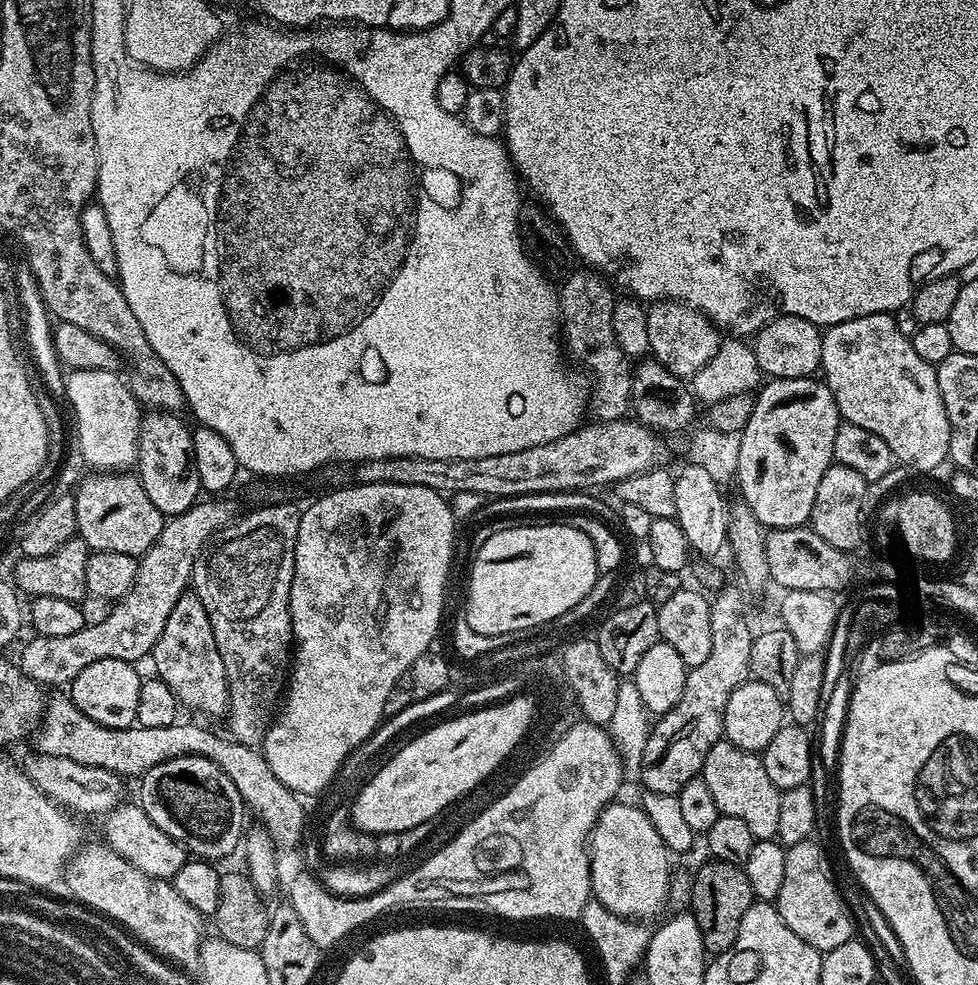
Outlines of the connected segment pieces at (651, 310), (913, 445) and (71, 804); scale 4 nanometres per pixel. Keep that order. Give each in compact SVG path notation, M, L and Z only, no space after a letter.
M657 300L647 309L649 326L649 353L676 376L689 378L695 372L703 373L718 354L722 333L699 310L679 300Z
M875 312L874 314L866 314L858 318L850 318L846 322L827 325L822 332L822 358L820 359L820 366L822 369L822 379L828 385L828 389L834 394L834 402L838 406L841 417L847 423L854 426L863 426L864 429L870 430L870 434L878 434L878 438L882 438L882 442L886 442L886 446L890 446L893 457L899 463L901 460L906 467L913 468L916 472L932 472L943 460L947 461L949 459L950 422L946 414L946 406L942 402L942 390L938 390L938 378L936 377L935 367L922 362L922 358L918 358L918 353L915 352L909 336L902 334L902 330L898 330L898 322L893 313Z
M32 754L28 761L23 761L22 770L34 782L34 786L38 786L38 790L45 792L57 805L76 814L81 814L80 812L85 812L88 816L94 815L95 812L107 814L113 808L120 807L125 799L125 781L115 772L102 770L98 766L86 766L70 758Z

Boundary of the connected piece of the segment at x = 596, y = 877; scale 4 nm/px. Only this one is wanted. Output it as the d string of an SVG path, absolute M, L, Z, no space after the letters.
M613 802L600 812L600 817L596 823L592 825L591 833L588 837L588 870L590 874L590 882L592 883L592 896L595 903L601 904L606 910L610 910L616 916L623 916L625 920L634 920L637 922L651 921L651 916L656 916L664 908L664 903L668 900L668 859L670 853L668 848L662 842L662 838L658 838L658 830L654 830L654 822L650 822L650 818L644 812L643 808L632 804L620 804L621 802Z

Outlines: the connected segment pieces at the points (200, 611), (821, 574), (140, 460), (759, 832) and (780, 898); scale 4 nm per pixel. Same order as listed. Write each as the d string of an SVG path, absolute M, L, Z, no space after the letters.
M189 590L174 602L170 618L158 642L152 647L150 661L156 667L155 675L175 694L176 699L186 709L193 708L204 716L223 717L228 710L228 679L222 654L218 654L218 642L214 642L214 630L206 614L206 606Z
M806 526L771 529L765 539L764 553L767 556L769 579L785 591L798 589L836 594L852 580L852 558L830 546Z
M152 410L140 421L135 463L140 485L146 490L146 498L150 498L150 502L154 502L154 506L168 518L180 516L191 508L202 492L195 465L193 429L187 428L180 419L174 412Z
M722 738L714 746L710 746L710 754L706 754L702 775L723 815L746 822L750 834L756 840L771 840L776 836L781 789L776 788L774 782L770 782L764 761L757 753L742 750Z
M809 838L787 849L782 888L778 890L774 903L778 914L782 914L782 922L786 922L786 926L790 926L790 930L794 930L802 942L814 946L823 954L853 939L853 909L836 884L834 864L828 861L827 854L814 841Z

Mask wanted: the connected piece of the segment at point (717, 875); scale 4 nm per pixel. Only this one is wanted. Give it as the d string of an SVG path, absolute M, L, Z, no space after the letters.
M715 859L707 861L694 876L689 907L692 916L698 922L705 953L713 956L720 955L733 945L734 938L737 937L738 922L756 899L743 867Z

